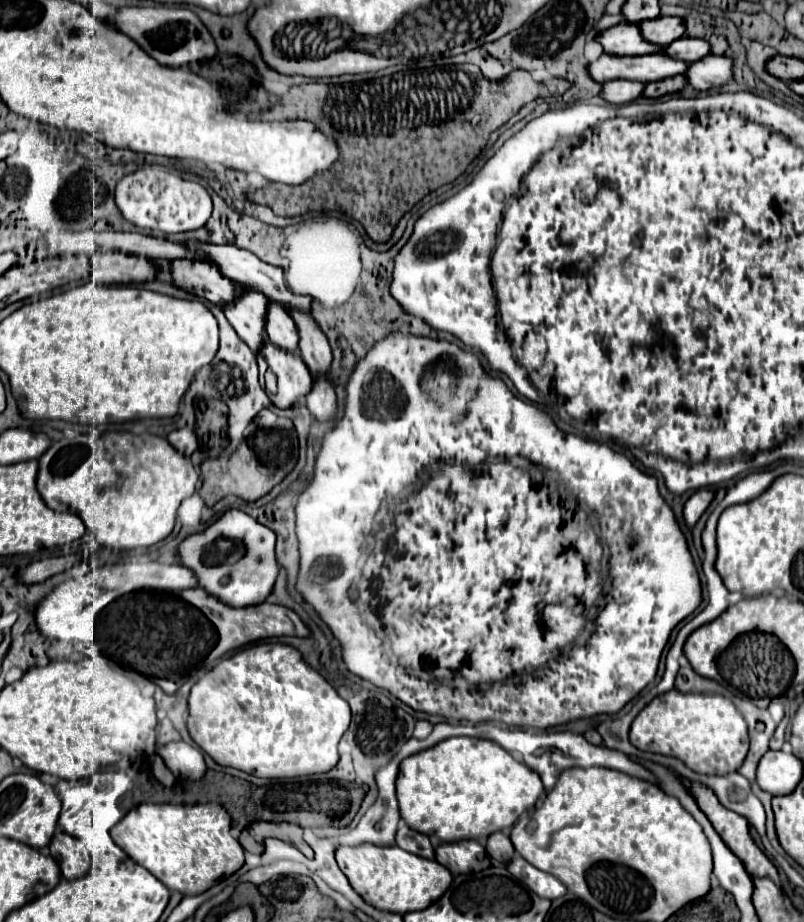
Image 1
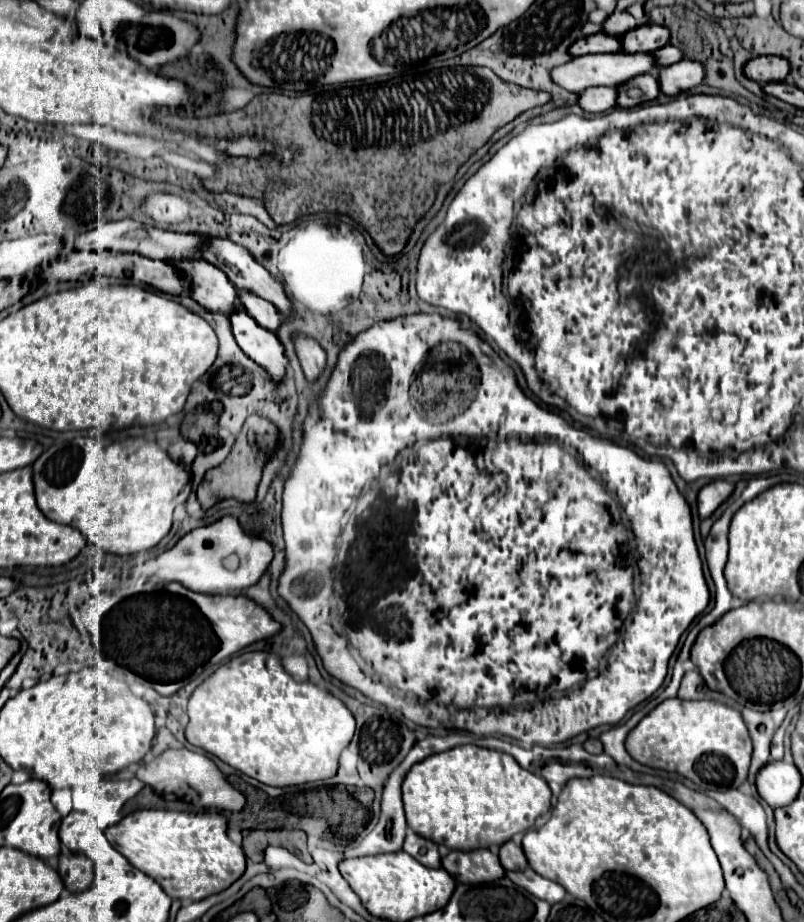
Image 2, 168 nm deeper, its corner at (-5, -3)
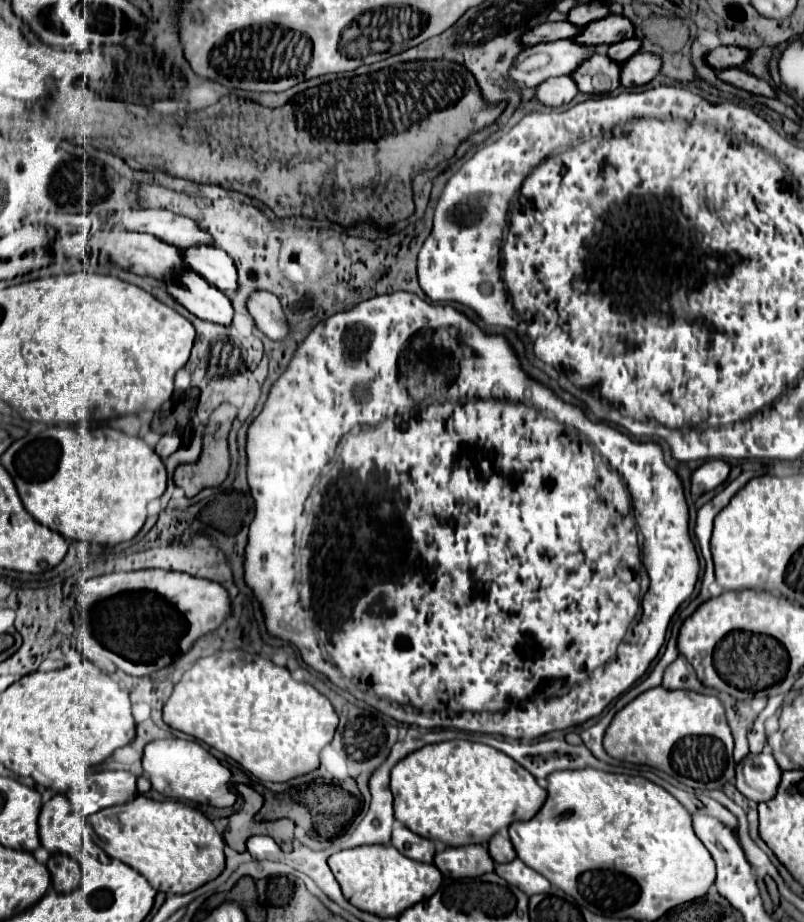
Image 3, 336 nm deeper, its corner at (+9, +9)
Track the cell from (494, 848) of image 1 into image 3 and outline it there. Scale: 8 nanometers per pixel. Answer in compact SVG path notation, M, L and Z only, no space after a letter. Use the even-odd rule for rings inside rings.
M499 833L489 841L489 853L495 863L509 863L515 859L515 849L509 839L501 837Z

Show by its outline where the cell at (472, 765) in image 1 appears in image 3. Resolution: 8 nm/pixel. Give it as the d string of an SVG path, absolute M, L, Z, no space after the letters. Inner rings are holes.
M465 739L443 741L435 745L425 745L415 753L401 759L391 769L391 793L395 797L395 819L405 823L417 835L425 835L427 839L441 839L449 847L459 847L465 843L481 843L487 841L501 829L509 827L513 821L531 819L545 801L547 791L539 787L533 775L525 771L519 763L509 759L505 753L495 751L489 745L473 743Z

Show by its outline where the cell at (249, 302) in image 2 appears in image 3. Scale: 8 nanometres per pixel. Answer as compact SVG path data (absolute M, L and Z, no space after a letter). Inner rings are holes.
M193 247L193 251L185 251L189 259L189 267L199 273L205 281L219 287L221 291L237 291L237 269L233 259L217 247Z

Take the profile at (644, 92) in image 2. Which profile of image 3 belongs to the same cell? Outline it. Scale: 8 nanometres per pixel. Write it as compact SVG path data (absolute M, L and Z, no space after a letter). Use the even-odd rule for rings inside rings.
M591 55L579 69L577 75L573 75L573 79L577 79L577 87L583 93L589 95L603 95L609 91L619 89L619 81L621 81L621 63L609 59L607 55Z

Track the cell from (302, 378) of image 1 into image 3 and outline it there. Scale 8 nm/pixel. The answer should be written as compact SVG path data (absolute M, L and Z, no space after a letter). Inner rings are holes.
M189 269L189 275L185 275L181 283L167 283L167 285L169 285L169 293L199 319L213 321L223 327L231 327L235 311L229 297L217 287L209 285L195 271Z

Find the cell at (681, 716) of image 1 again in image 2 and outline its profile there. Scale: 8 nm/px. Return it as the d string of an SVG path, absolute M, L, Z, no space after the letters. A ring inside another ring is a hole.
M677 697L665 699L645 715L627 735L625 747L641 765L679 773L705 791L741 787L747 781L753 751L747 727L737 709L717 701L683 701Z

